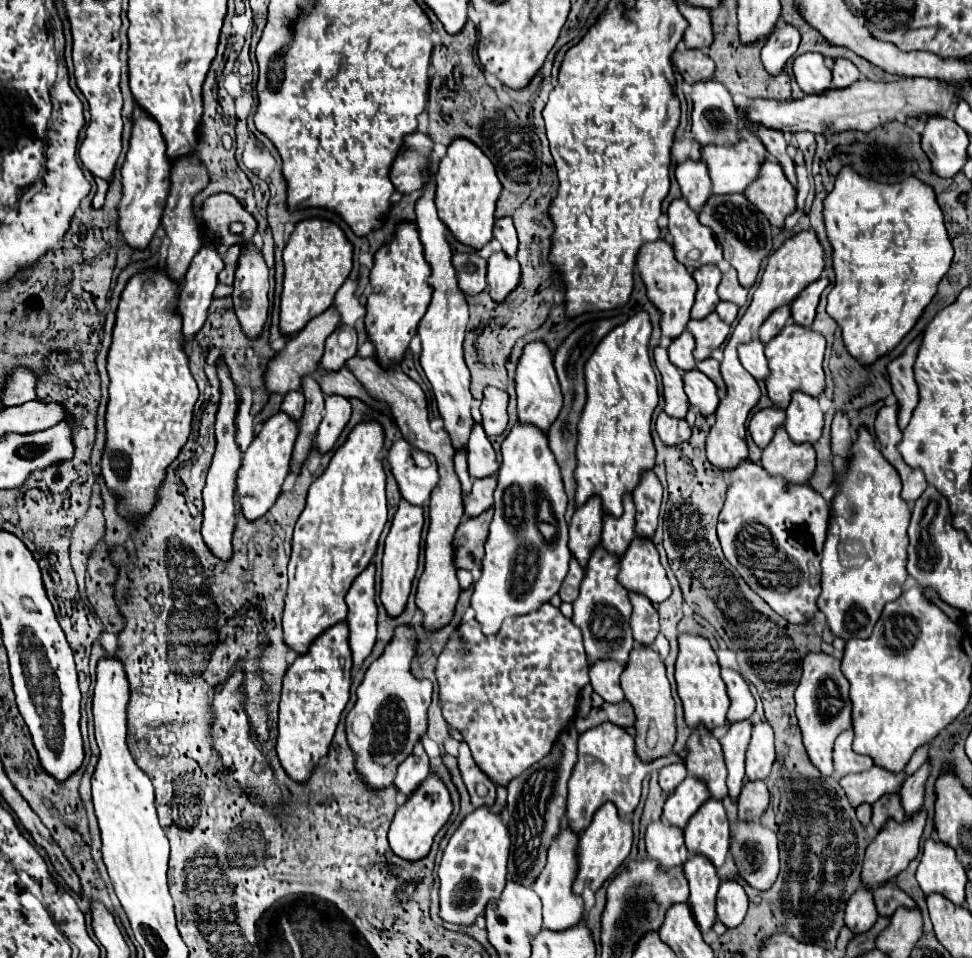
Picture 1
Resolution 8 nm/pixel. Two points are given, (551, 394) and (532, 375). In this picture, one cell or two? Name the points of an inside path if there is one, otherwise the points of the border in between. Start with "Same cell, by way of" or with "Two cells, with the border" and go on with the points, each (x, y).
Same cell, by way of (541, 385)

